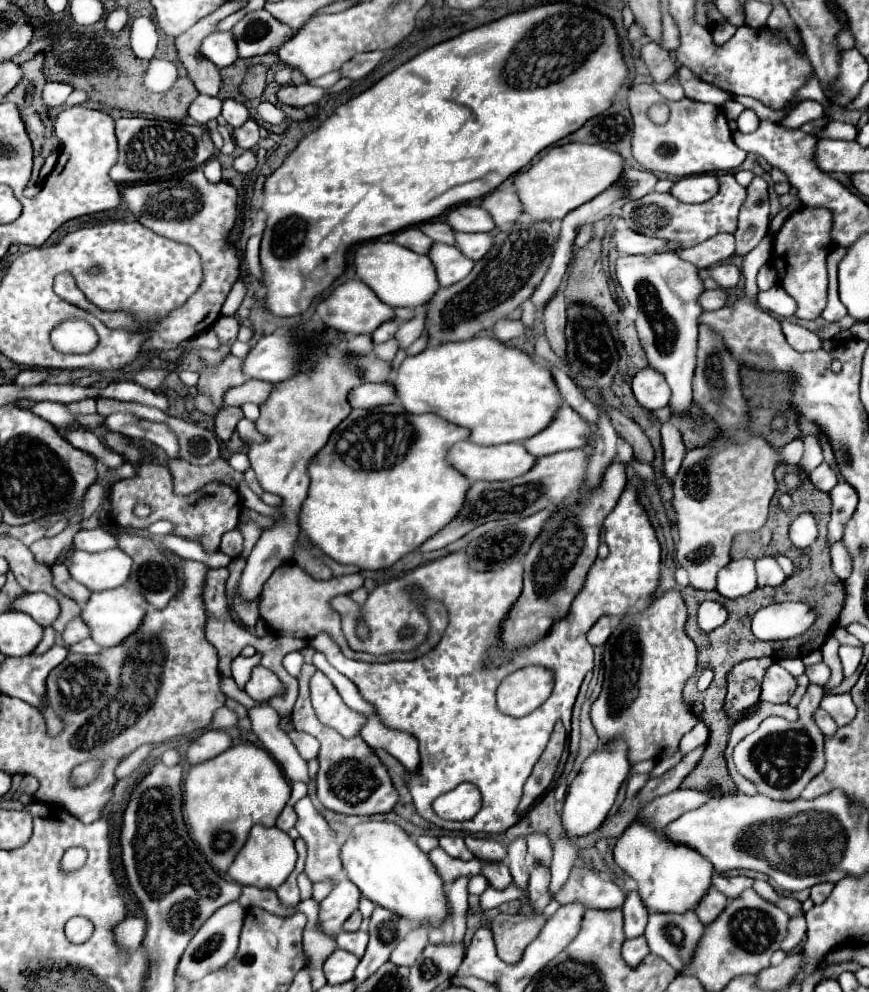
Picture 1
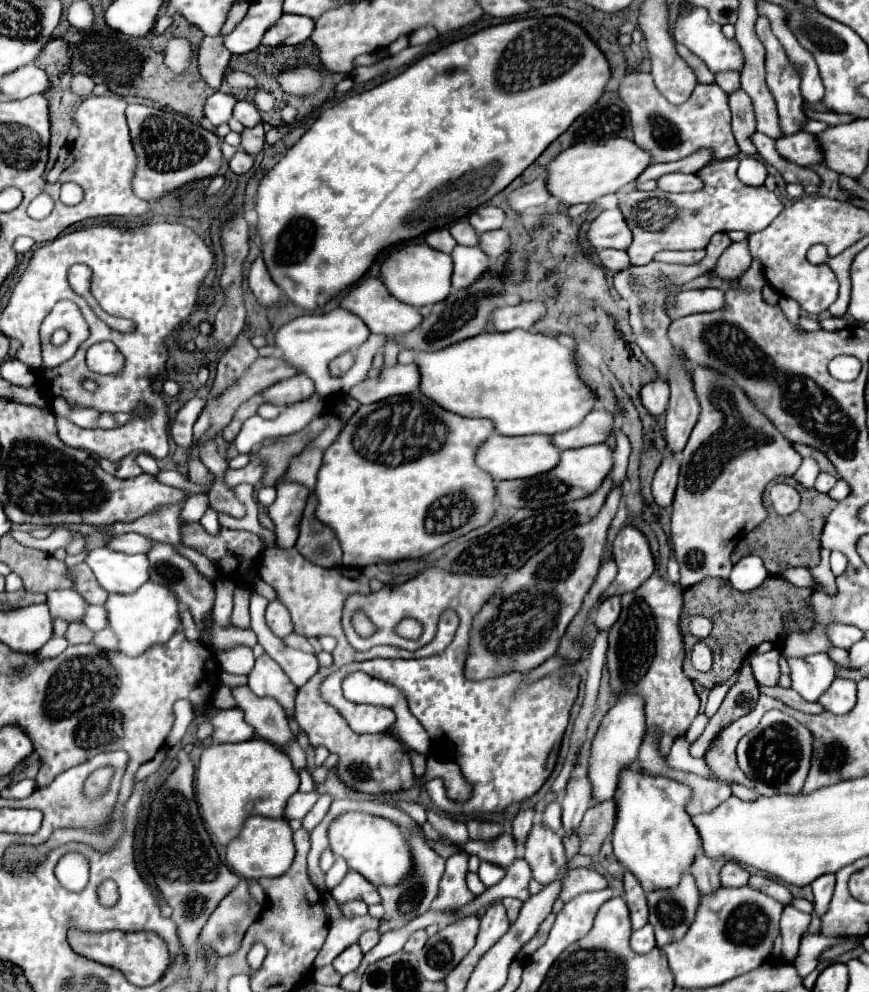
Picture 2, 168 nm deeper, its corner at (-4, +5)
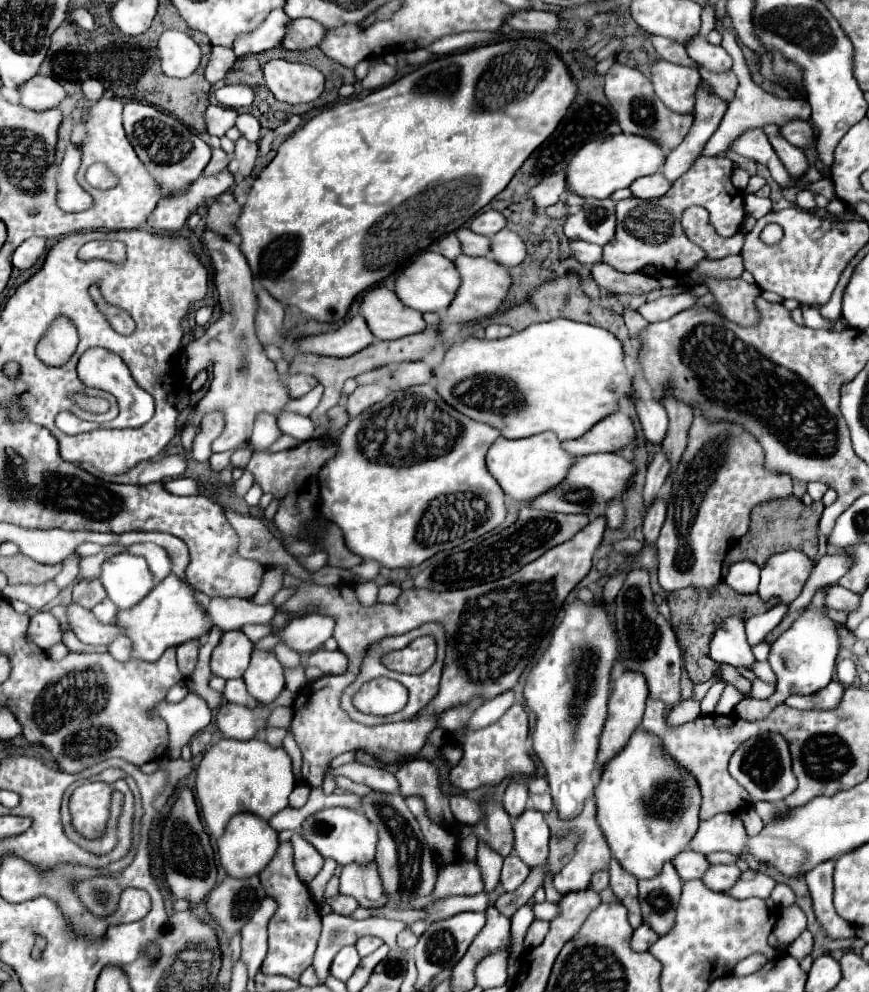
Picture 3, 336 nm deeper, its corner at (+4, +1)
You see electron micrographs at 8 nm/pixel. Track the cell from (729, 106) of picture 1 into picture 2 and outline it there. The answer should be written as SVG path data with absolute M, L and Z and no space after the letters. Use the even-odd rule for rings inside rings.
M718 73L716 75L716 85L720 85L728 95L732 95L734 91L740 89L740 75L738 73Z

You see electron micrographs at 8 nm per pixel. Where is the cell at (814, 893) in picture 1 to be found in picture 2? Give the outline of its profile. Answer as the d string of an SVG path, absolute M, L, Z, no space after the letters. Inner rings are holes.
M820 875L814 883L812 883L812 891L814 891L814 909L816 915L822 917L828 909L828 903L832 899L834 893L834 875Z

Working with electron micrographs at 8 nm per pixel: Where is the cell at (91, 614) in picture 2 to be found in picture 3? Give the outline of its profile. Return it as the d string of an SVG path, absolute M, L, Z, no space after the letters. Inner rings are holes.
M104 599L100 605L96 605L94 609L92 609L92 613L96 615L96 619L98 621L102 621L102 623L112 623L114 621L114 617L116 617L116 613L118 613L118 609L116 609L116 605L112 605L112 601L108 601L108 599Z

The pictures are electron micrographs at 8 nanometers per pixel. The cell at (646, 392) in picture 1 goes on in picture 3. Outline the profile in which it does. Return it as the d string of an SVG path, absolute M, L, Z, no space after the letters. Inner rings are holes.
M636 399L636 411L648 443L662 443L668 433L668 415L662 403L654 399Z

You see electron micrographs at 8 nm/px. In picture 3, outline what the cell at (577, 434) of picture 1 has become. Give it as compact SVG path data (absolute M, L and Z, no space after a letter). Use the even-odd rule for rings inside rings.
M618 411L614 415L608 415L598 425L594 425L584 437L562 441L562 447L580 457L580 455L592 455L592 453L616 453L630 443L636 441L636 429L632 425L632 419Z

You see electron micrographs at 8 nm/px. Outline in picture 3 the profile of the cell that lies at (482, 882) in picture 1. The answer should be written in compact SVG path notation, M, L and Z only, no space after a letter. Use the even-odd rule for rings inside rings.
M484 841L478 843L478 865L482 869L484 875L484 889L490 893L498 887L500 881L500 869L502 869L502 857L488 849L488 845L484 845Z

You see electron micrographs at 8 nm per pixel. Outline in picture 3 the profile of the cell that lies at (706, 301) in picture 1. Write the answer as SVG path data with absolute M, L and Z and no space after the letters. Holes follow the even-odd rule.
M678 293L670 297L660 297L656 301L646 301L638 311L648 323L656 323L656 321L666 321L674 317L676 313L692 307L694 303L696 303L696 297L692 297L690 293Z

